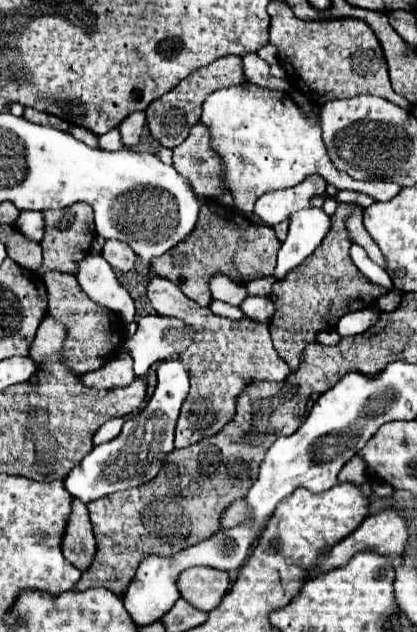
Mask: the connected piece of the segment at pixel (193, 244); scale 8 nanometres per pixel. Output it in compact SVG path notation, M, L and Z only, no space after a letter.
M199 199L199 219L189 237L169 249L165 255L155 257L151 261L151 269L163 277L173 281L189 299L207 307L212 301L209 290L209 279L215 273L225 273L239 285L247 285L253 279L273 277L277 251L281 241L275 237L275 231L267 225L255 225L245 219L235 209L227 209L215 199Z

